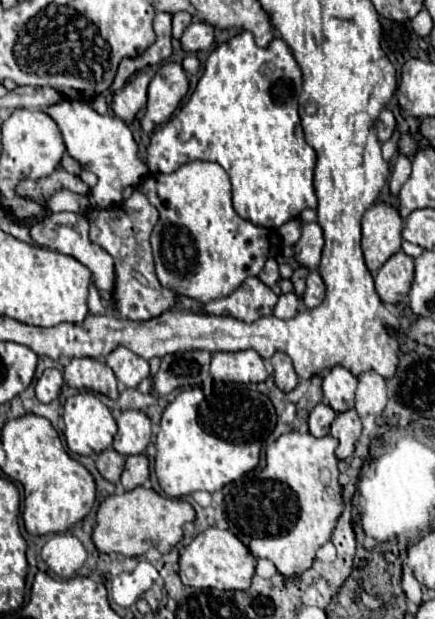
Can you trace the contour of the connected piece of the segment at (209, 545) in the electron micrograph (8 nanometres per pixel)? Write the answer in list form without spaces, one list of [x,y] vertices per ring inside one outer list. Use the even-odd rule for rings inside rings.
[[[208,527],[192,539],[192,543],[180,553],[178,575],[184,585],[197,589],[248,589],[254,577],[256,557],[248,547],[230,531]]]

